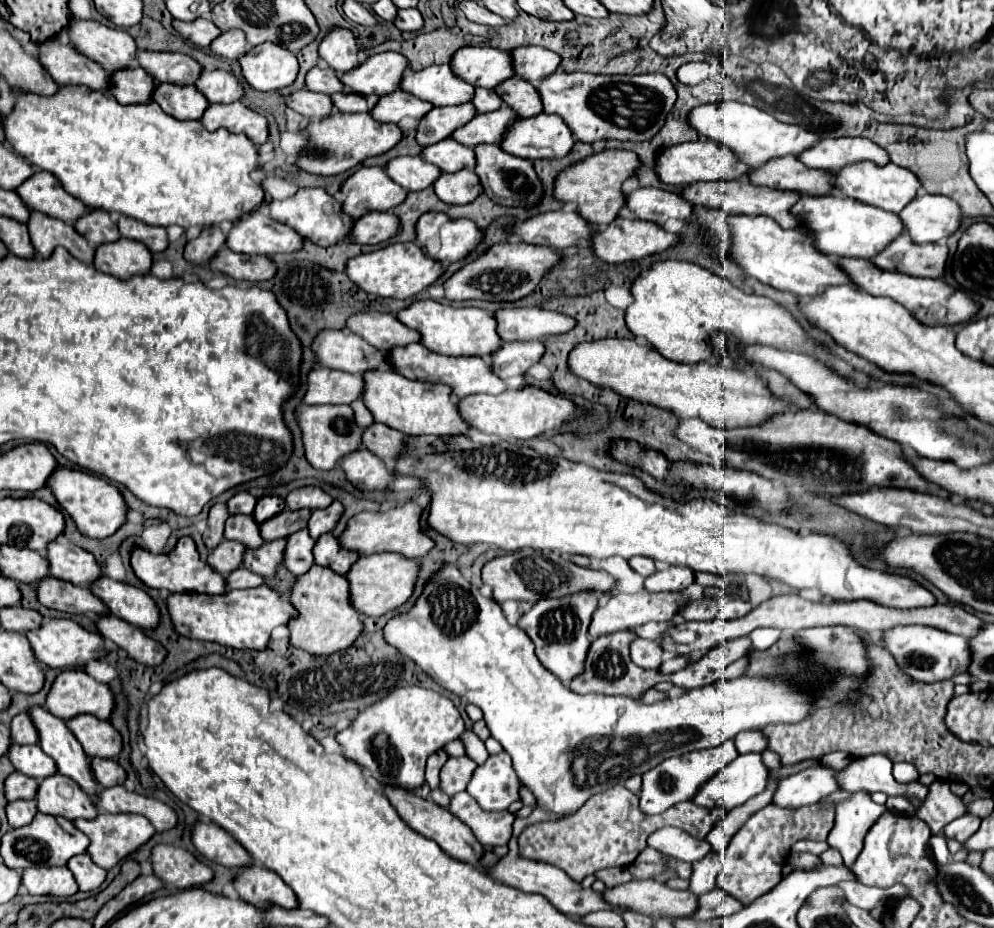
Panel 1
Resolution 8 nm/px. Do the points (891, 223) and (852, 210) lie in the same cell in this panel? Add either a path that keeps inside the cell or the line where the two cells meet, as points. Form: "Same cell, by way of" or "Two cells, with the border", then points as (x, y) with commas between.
Same cell, by way of (872, 213)

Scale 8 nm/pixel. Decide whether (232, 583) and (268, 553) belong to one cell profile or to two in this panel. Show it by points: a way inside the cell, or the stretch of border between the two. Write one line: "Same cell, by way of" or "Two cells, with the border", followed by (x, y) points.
Two cells, with the border (242, 565), (245, 566), (245, 568), (248, 568), (249, 570), (255, 572), (255, 574), (264, 576), (266, 579)

